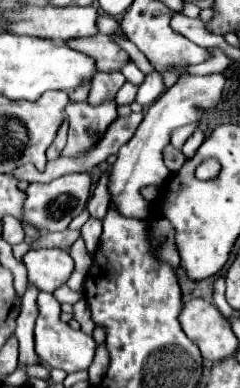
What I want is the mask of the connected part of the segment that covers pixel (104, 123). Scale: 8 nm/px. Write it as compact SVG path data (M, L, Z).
M73 101L65 109L69 119L69 137L63 155L77 155L93 147L117 117L117 103L103 101L91 105L87 101Z

